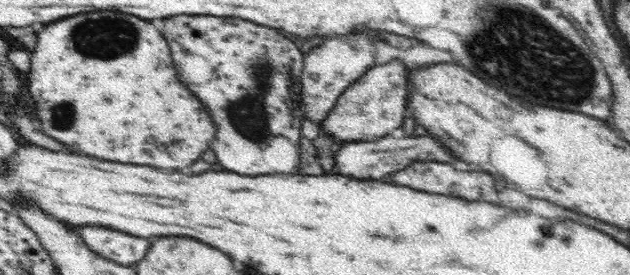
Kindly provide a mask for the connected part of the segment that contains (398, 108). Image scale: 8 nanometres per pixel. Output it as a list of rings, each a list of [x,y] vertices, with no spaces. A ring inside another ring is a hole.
[[[394,60],[387,65],[369,68],[366,74],[365,77],[361,77],[359,81],[344,91],[330,114],[319,123],[322,131],[340,146],[347,142],[372,142],[400,133],[400,129],[408,116],[408,69],[404,63]]]

